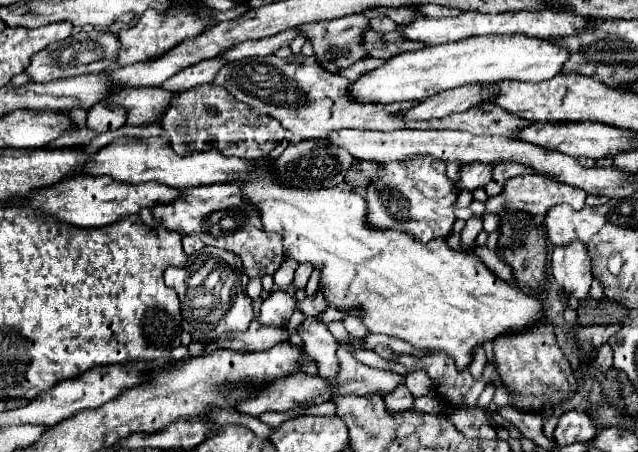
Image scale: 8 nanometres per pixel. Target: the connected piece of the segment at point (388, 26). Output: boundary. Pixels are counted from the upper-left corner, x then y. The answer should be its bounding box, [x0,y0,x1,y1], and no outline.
[371,18,397,34]

